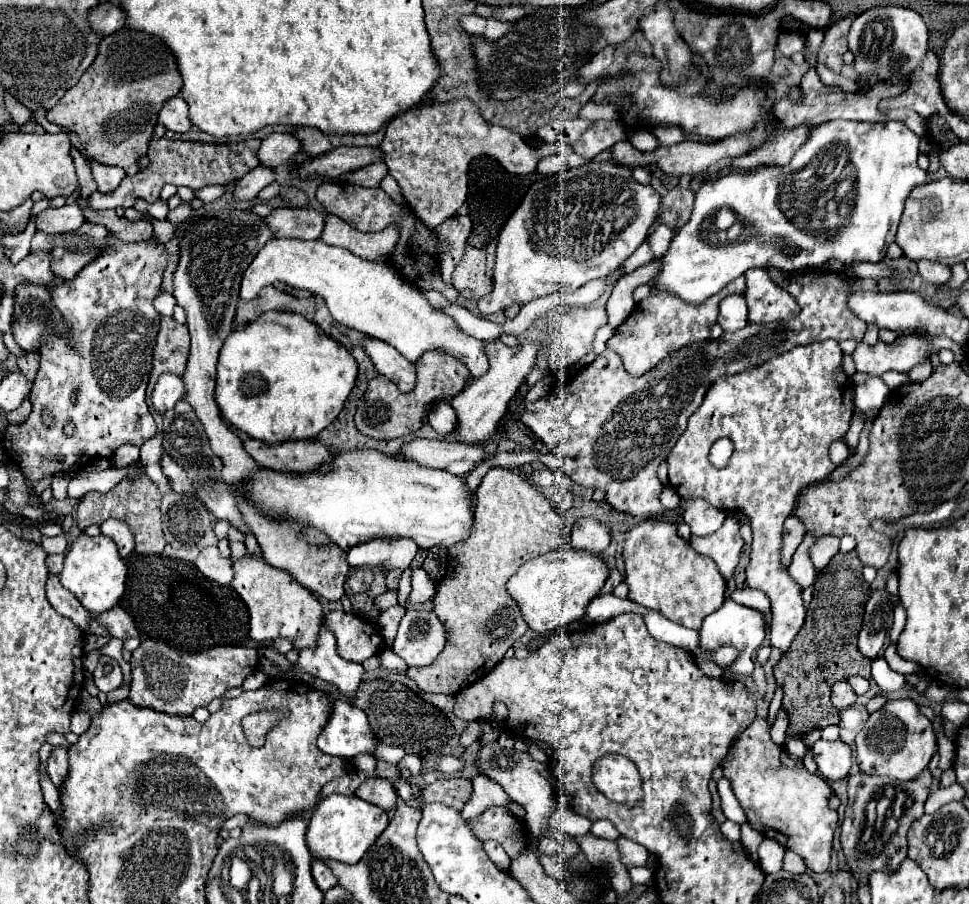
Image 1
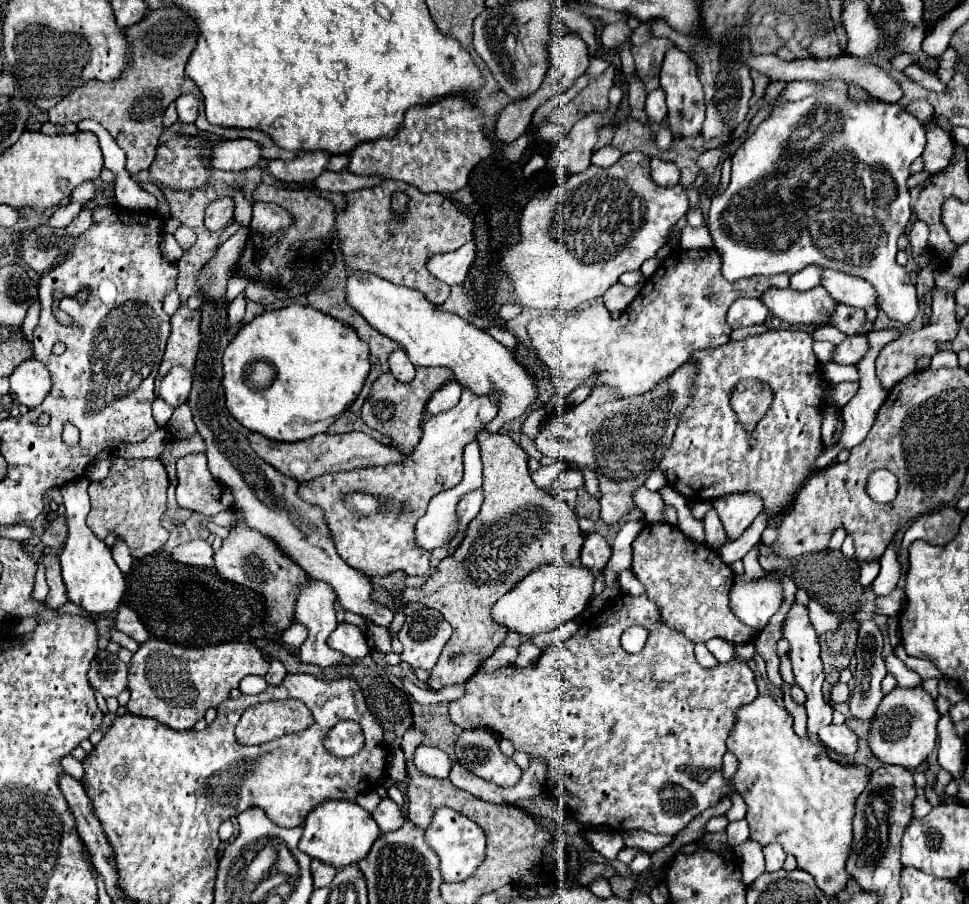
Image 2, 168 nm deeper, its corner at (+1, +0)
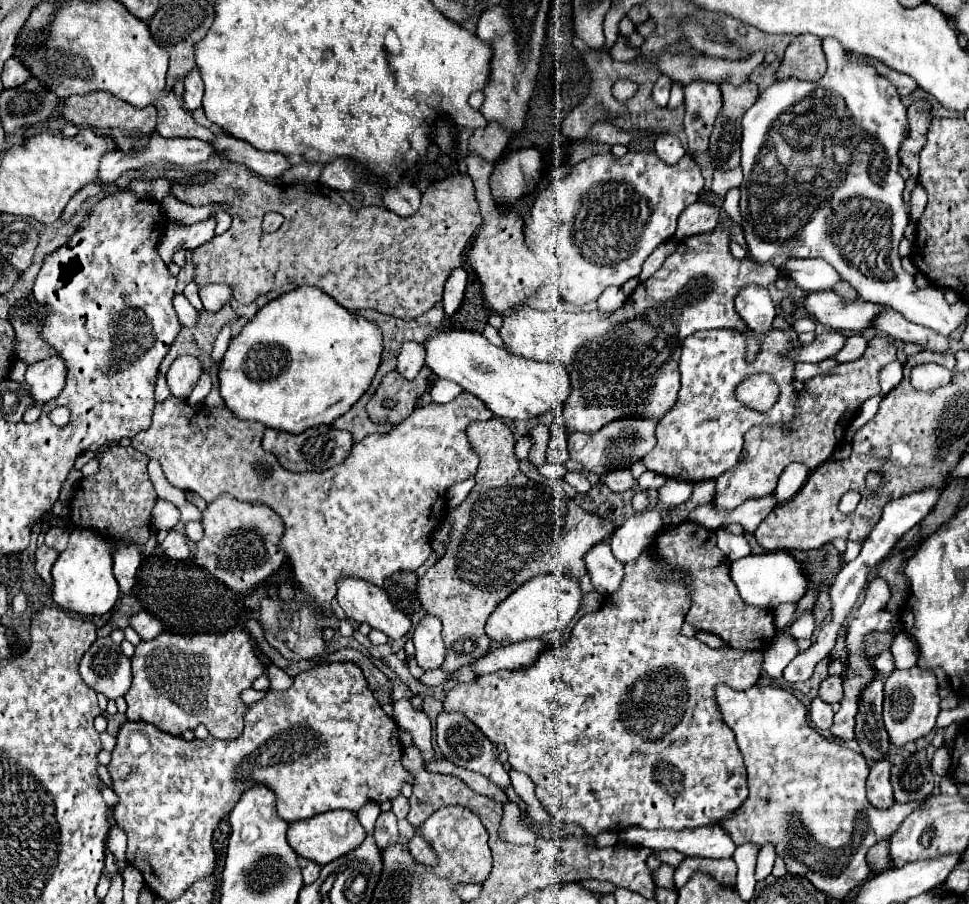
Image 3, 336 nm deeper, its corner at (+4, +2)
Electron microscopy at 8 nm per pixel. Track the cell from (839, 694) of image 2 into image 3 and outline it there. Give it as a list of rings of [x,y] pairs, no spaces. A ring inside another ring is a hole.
[[[828,675],[822,685],[820,685],[820,693],[818,693],[826,703],[840,703],[844,699],[844,689],[842,689],[842,679],[840,677],[832,677]]]

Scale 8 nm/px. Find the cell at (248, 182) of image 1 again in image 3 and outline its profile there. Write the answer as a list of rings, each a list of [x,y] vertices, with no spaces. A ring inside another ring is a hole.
[[[208,217],[194,225],[180,225],[176,221],[170,221],[158,243],[158,255],[164,259],[164,263],[170,263],[174,251],[196,249],[206,241],[210,241],[214,237],[214,227],[216,217]]]

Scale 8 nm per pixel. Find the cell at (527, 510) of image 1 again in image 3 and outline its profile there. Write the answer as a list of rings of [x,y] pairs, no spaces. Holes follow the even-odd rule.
[[[500,419],[470,423],[466,435],[472,449],[480,457],[476,487],[462,505],[450,509],[452,533],[450,543],[446,545],[446,553],[426,571],[424,577],[418,579],[418,597],[422,607],[430,615],[440,617],[444,625],[442,629],[442,639],[446,645],[446,659],[442,663],[444,673],[458,671],[460,667],[472,663],[474,659],[480,659],[488,651],[490,637],[486,635],[484,625],[500,601],[504,601],[522,583],[542,573],[562,573],[580,579],[586,573],[582,559],[584,553],[592,545],[610,539],[614,531],[612,523],[606,523],[604,519],[590,515],[582,507],[578,507],[562,491],[560,485],[536,483],[528,479],[520,471],[520,461],[514,455],[514,437]]]

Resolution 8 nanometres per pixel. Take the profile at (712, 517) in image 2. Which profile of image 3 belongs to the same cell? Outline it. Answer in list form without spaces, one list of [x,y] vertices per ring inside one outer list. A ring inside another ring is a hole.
[[[720,527],[720,529],[716,529],[716,541],[718,541],[718,547],[724,551],[724,555],[730,559],[730,561],[734,561],[734,559],[738,559],[738,557],[746,557],[746,555],[750,555],[750,547],[748,547],[748,541],[740,535],[732,535],[730,531],[726,531],[724,527]]]

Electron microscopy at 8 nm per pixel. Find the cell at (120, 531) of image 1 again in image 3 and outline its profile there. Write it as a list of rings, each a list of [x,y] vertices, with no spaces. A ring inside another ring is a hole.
[[[118,547],[114,553],[114,577],[122,593],[128,593],[134,585],[136,569],[142,561],[142,555],[134,547]]]

